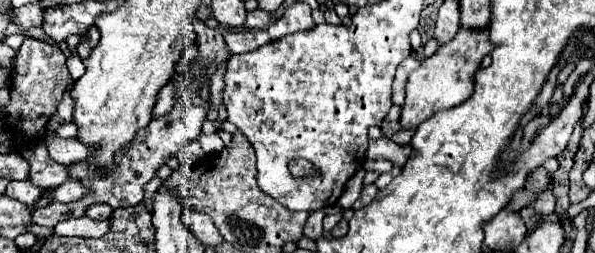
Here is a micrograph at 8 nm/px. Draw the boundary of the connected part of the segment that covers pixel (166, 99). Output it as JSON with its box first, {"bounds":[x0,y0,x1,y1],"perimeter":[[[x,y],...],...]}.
{"bounds":[153,81,177,117],"perimeter":[[[169,81],[157,95],[157,105],[153,109],[153,117],[161,117],[165,113],[169,113],[173,109],[173,103],[175,103],[175,89],[177,85],[173,81]]]}

